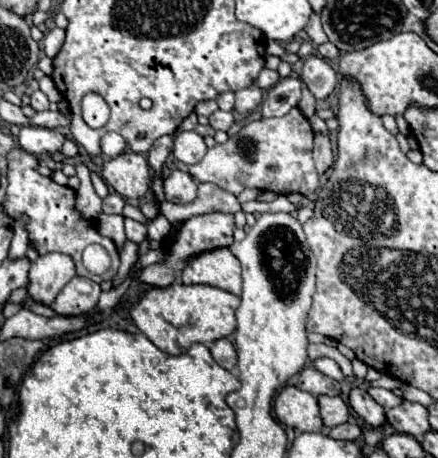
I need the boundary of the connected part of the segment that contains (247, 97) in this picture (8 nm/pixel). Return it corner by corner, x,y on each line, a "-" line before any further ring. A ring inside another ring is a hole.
251,85
247,89
241,89
235,93
237,101
235,101
235,111
241,115
249,115
251,111
255,111
263,99
263,91
257,85

